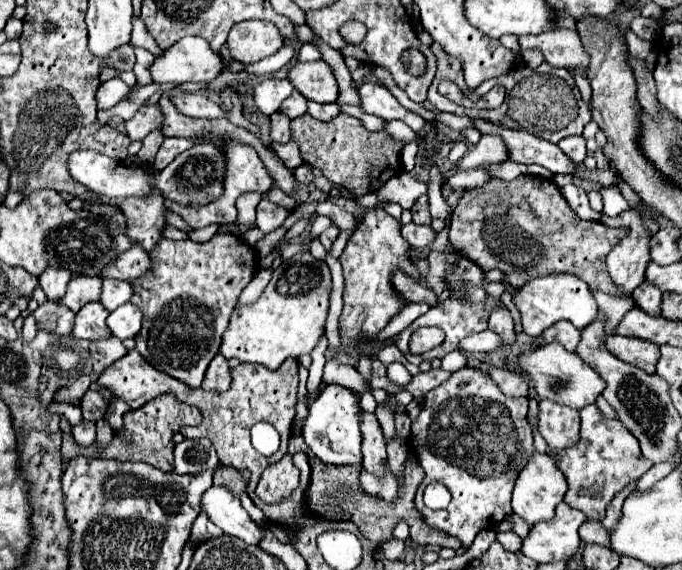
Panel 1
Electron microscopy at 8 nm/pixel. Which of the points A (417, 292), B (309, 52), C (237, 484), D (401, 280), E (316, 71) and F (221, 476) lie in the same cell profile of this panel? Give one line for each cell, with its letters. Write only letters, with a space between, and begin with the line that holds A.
A D
B
C F
E

